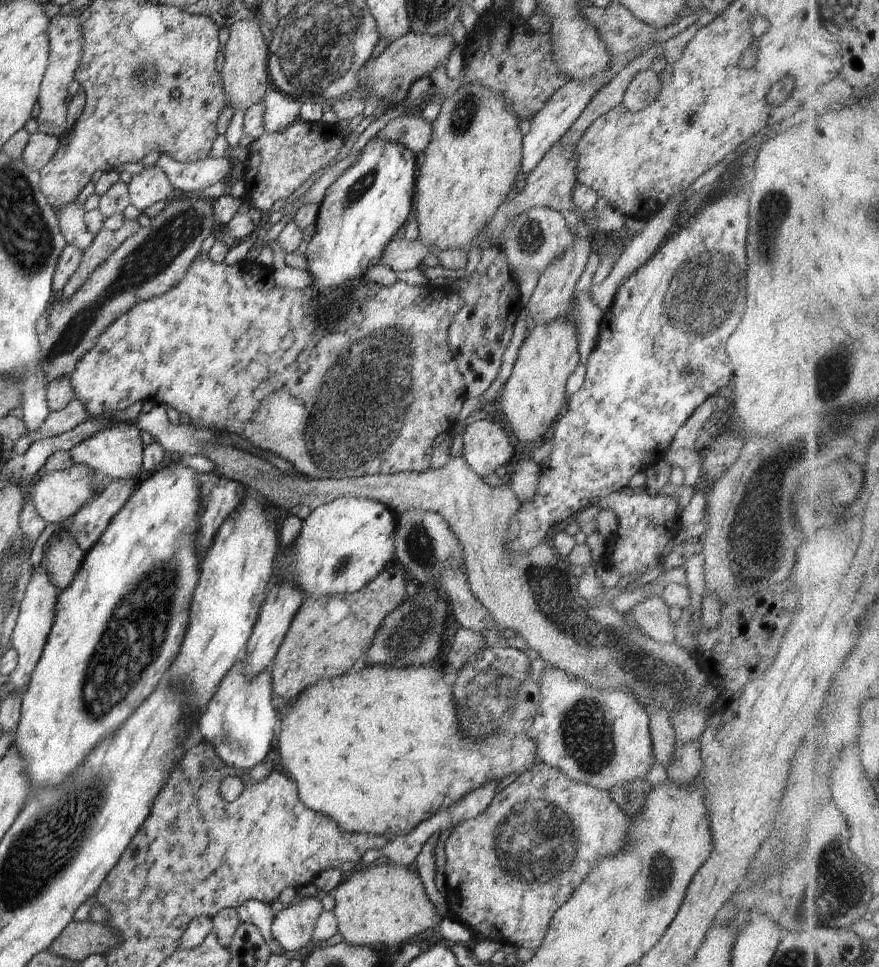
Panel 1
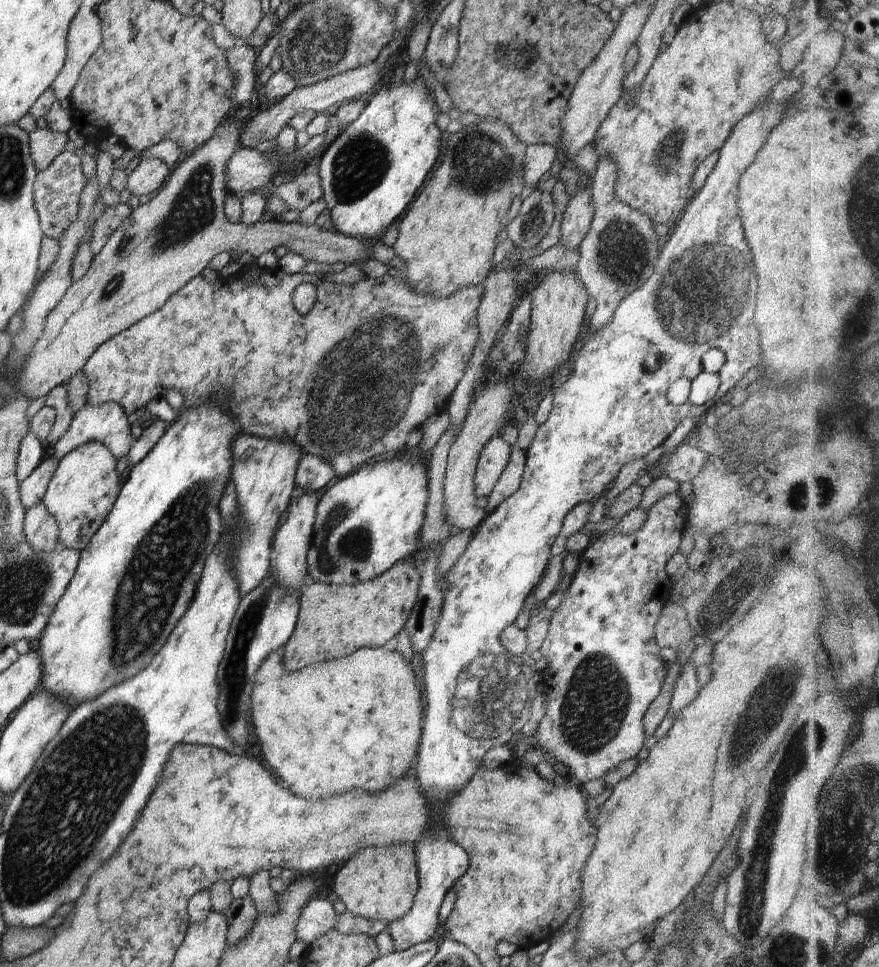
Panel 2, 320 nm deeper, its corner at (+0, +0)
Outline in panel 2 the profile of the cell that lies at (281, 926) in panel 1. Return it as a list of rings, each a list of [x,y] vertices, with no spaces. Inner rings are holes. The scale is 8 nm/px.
[[[311,898],[300,913],[296,927],[296,936],[307,944],[312,944],[330,929],[335,928],[337,914],[330,900]]]

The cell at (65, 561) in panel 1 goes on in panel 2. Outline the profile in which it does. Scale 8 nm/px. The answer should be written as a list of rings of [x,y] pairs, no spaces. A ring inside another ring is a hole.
[[[43,501],[25,509],[23,536],[35,551],[52,552],[59,546],[58,531],[56,519],[48,512]]]

